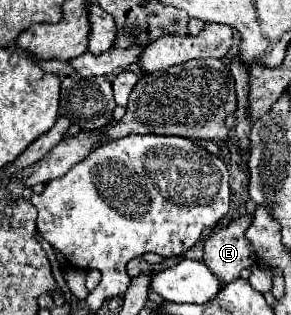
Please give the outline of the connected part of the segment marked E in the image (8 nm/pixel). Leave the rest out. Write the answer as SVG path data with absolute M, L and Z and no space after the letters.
M245 215L231 221L221 231L215 231L203 247L203 263L221 277L221 285L239 279L239 273L255 263L253 249L245 239L245 231L251 225L251 217Z

